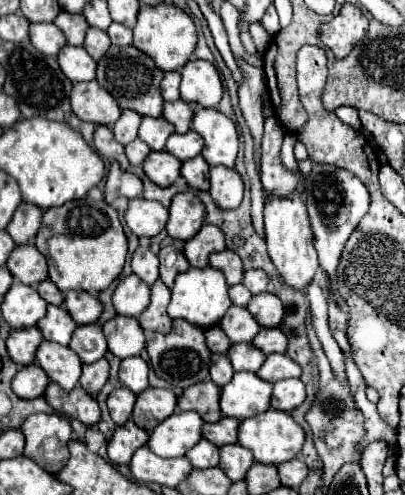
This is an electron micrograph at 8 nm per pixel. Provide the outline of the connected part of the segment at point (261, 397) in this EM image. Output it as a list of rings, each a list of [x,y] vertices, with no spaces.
[[[234,373],[232,381],[220,391],[220,409],[228,417],[248,419],[270,409],[272,383],[262,381],[256,373]]]

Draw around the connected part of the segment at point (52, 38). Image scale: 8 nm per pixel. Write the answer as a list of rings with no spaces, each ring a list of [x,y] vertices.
[[[30,23],[30,41],[38,51],[48,55],[56,55],[66,45],[62,29],[54,23]]]

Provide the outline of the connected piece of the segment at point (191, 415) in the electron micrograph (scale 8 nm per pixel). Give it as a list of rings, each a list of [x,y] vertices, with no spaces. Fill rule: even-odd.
[[[176,411],[168,419],[164,419],[150,435],[148,447],[158,455],[158,457],[180,457],[192,449],[200,439],[202,439],[202,417],[198,413],[188,411]],[[174,451],[174,453],[168,453]]]

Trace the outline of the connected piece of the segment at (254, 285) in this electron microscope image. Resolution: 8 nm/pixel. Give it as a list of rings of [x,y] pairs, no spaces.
[[[250,269],[244,273],[244,285],[250,289],[252,295],[264,293],[268,287],[268,275],[262,273],[262,269]]]

